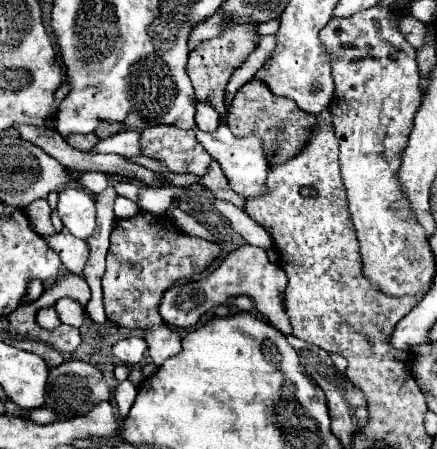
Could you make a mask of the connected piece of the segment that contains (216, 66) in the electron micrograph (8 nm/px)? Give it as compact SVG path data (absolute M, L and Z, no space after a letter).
M234 20L228 22L226 32L216 40L206 40L206 44L198 46L190 52L186 74L192 80L196 100L208 100L220 114L224 112L224 88L232 76L232 72L248 58L248 54L256 48L256 26L254 24L236 24Z

